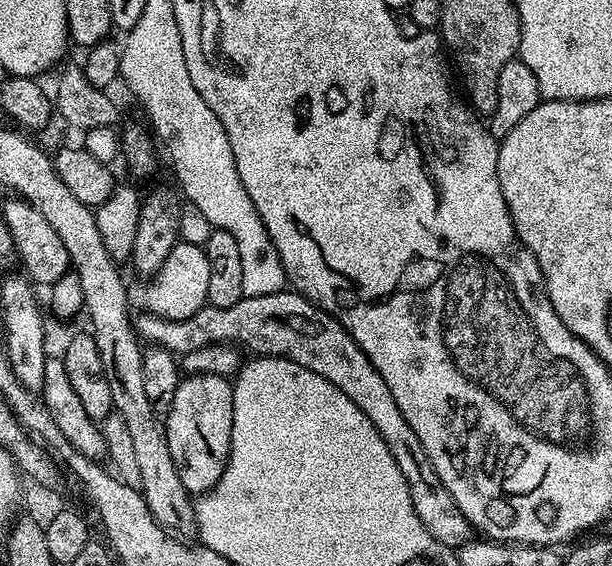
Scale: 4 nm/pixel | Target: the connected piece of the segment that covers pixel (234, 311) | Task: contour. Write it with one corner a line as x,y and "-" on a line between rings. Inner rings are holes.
282,291
271,295
244,296
239,303
226,309
206,304
204,309
195,311
195,315
191,315
191,319
168,321
146,312
142,312
140,316
141,318
139,316
136,318
135,328
137,336
141,338
142,342
148,343
150,346
161,346
174,355
184,355
208,345
228,343
245,351
250,349
253,352
250,354
257,357
285,357
288,361
299,363
299,367
307,367
311,371
315,371
315,375
323,375
323,379
327,379
327,383
335,383
335,387
339,387
339,391
343,391
347,395
347,399
351,399
355,403
355,407
359,407
359,411
363,411
367,415
367,419
371,419
375,431
379,431
387,451
395,459
403,479
407,479
407,491
411,491
411,507
415,507
415,515
419,515
419,523
423,523
423,527
427,527
434,542
441,547
460,547
474,540
473,526
469,524
463,511
459,511
455,499
451,499
451,491
447,491
447,487
443,487
439,474
435,472
435,466
431,464
431,459
427,459
427,451
423,451
423,443
419,443
419,435
415,435
415,431
411,431
411,423
407,423
407,419
403,419
403,411
399,411
399,403
395,403
391,391
387,388
387,383
383,383
383,375
379,375
379,371
375,371
371,359
367,359
367,355
363,355
359,343
355,343
353,336
330,313
325,313
318,305
312,305
308,299
296,291

